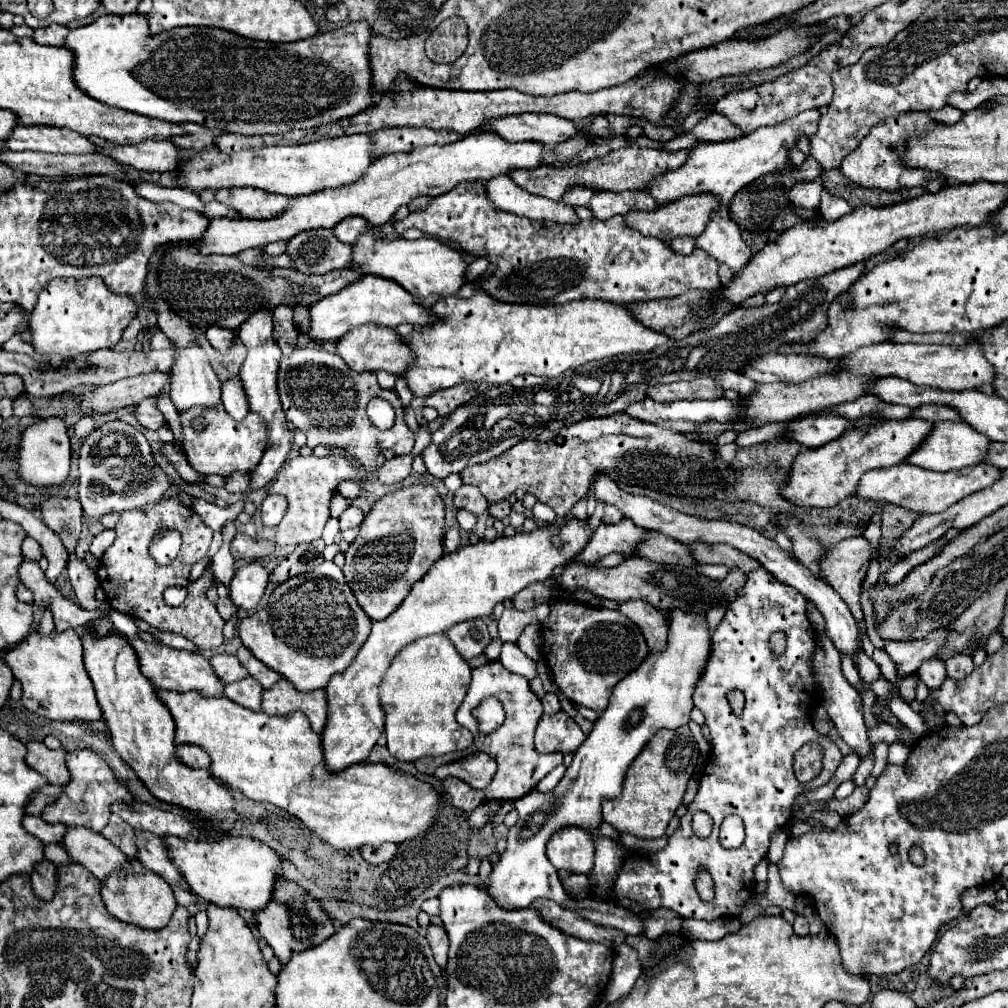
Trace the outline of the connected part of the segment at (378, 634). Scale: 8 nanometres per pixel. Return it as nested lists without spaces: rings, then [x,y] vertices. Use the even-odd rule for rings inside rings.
[[[568,520],[560,530],[554,526],[536,528],[534,532],[516,532],[514,536],[500,536],[494,542],[480,542],[468,544],[456,552],[442,556],[428,574],[416,582],[402,602],[386,620],[374,622],[372,632],[360,654],[356,654],[356,662],[344,670],[344,674],[334,674],[326,686],[326,700],[328,700],[328,718],[324,724],[322,750],[324,750],[324,764],[326,770],[336,774],[348,766],[366,762],[370,750],[374,748],[376,740],[384,732],[384,712],[378,698],[378,686],[388,670],[392,658],[410,642],[430,636],[442,634],[448,626],[454,626],[464,620],[484,618],[490,616],[498,602],[510,600],[522,588],[532,582],[544,582],[552,576],[556,566],[564,566],[572,562],[586,542],[590,540],[592,530],[586,520]],[[558,534],[564,538],[562,548],[554,548],[550,538]]]

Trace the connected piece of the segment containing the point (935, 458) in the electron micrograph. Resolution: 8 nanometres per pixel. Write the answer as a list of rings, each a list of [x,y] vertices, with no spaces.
[[[938,422],[930,430],[930,434],[924,438],[924,442],[912,452],[910,458],[906,458],[908,464],[926,468],[926,470],[938,470],[938,472],[950,472],[950,470],[960,470],[966,466],[974,466],[982,462],[982,456],[988,448],[988,438],[972,430],[964,422]]]

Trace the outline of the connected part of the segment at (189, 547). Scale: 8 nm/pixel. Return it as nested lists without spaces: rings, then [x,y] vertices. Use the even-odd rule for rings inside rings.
[[[168,498],[152,502],[152,506],[144,506],[140,510],[122,512],[116,524],[116,540],[104,552],[96,570],[100,584],[108,594],[110,606],[118,612],[130,614],[132,618],[140,618],[158,630],[182,634],[200,650],[216,650],[218,646],[222,646],[224,620],[218,614],[214,602],[206,596],[206,590],[212,586],[210,570],[206,570],[196,582],[190,582],[190,570],[194,562],[206,556],[212,542],[212,534],[212,528],[206,526],[202,518],[190,506],[184,506],[178,498]],[[162,526],[164,530],[176,530],[182,536],[180,554],[166,566],[156,564],[148,550],[152,538],[162,532]],[[170,586],[188,588],[188,598],[180,606],[168,606],[164,602],[164,590]]]

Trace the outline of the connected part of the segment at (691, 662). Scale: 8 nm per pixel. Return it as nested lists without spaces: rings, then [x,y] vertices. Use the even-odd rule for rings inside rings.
[[[670,610],[666,614],[670,620],[666,650],[660,654],[654,650],[648,652],[648,658],[632,674],[628,674],[624,682],[616,684],[608,708],[594,722],[586,742],[574,752],[574,760],[554,792],[540,794],[532,790],[532,794],[526,794],[514,802],[520,818],[510,828],[508,848],[504,854],[500,854],[500,860],[492,864],[486,886],[488,894],[500,908],[522,910],[538,898],[548,898],[568,910],[574,910],[578,916],[588,918],[594,924],[612,926],[632,936],[644,934],[642,918],[614,902],[584,900],[584,904],[574,902],[572,906],[572,898],[568,898],[562,884],[556,882],[556,868],[546,858],[546,842],[556,830],[564,826],[580,826],[588,832],[598,828],[602,822],[602,800],[620,796],[626,770],[640,754],[644,744],[660,728],[676,730],[688,724],[690,712],[694,708],[692,694],[710,658],[710,628],[704,614],[684,614],[682,610]]]

